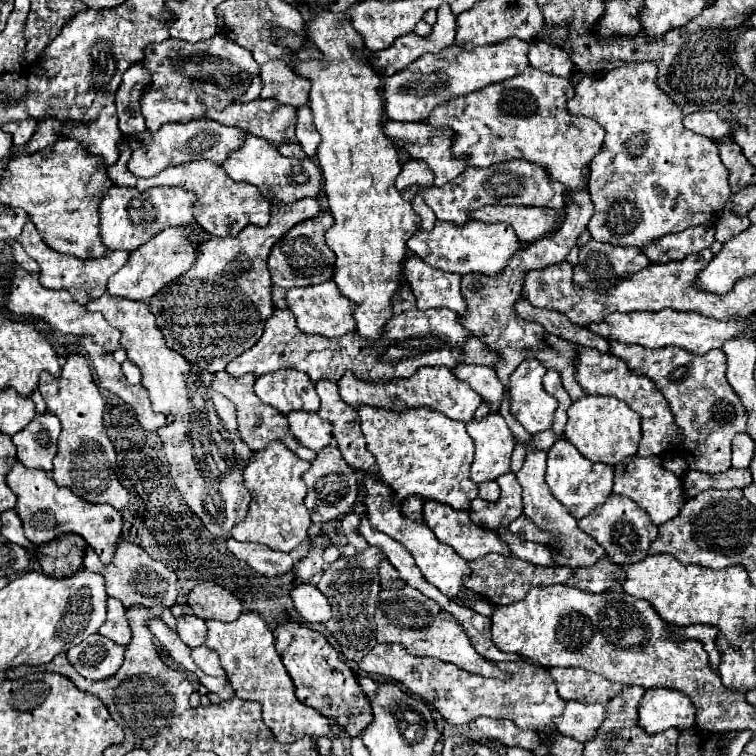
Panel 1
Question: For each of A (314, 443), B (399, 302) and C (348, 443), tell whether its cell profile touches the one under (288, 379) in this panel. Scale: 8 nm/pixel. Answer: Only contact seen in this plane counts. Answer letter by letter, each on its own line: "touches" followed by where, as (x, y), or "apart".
A: touches (301, 410)
B: touches (291, 369)
C: touches (317, 395)

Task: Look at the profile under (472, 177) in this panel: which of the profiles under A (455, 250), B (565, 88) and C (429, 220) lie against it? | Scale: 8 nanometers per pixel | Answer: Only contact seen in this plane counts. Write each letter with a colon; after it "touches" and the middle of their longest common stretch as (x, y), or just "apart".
A: touches (453, 222)
B: touches (530, 164)
C: touches (428, 205)

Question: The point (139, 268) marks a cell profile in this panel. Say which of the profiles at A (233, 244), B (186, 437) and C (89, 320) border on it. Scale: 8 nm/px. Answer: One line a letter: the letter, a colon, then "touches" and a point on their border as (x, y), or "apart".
A: touches (179, 276)
B: touches (126, 298)
C: apart

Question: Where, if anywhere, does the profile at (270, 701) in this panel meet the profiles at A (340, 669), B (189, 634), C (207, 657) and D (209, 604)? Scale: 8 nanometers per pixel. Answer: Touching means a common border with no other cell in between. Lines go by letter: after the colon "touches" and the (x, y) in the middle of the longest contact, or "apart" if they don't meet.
A: touches (293, 682)
B: touches (206, 632)
C: touches (218, 658)
D: touches (224, 621)

